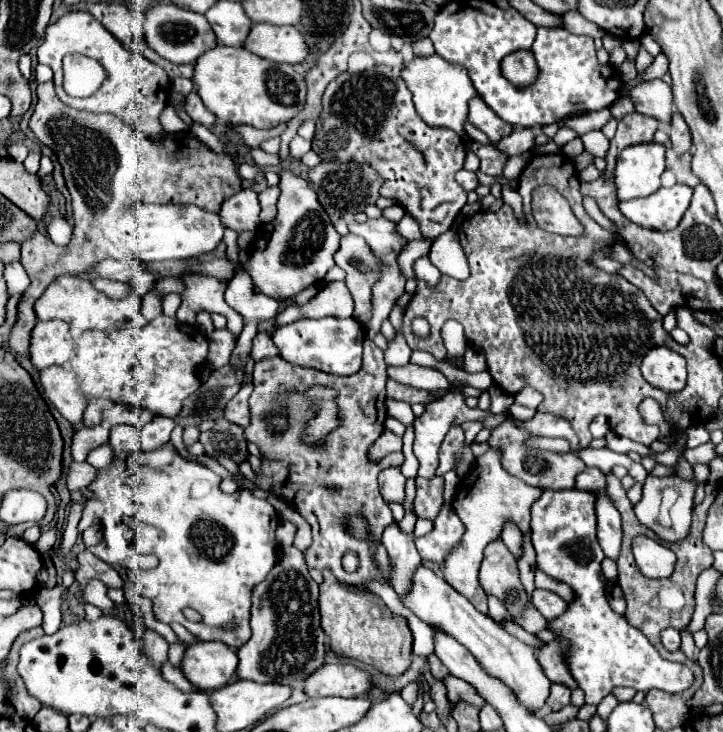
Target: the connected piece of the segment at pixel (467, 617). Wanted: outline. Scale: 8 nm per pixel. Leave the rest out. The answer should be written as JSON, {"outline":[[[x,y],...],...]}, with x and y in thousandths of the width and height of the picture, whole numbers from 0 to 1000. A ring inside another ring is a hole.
{"outline":[[[581,773],[573,784],[573,798],[567,811],[559,817],[559,828],[567,831],[578,844],[586,850],[606,855],[617,866],[628,869],[642,880],[658,902],[664,902],[664,910],[675,918],[675,923],[686,923],[692,932],[697,932],[714,951],[714,956],[730,967],[736,975],[744,973],[758,954],[761,945],[761,929],[752,921],[750,910],[744,907],[739,888],[719,877],[716,872],[705,869],[689,850],[683,850],[675,839],[664,839],[639,811],[633,811],[611,787],[598,781],[589,773]]]}

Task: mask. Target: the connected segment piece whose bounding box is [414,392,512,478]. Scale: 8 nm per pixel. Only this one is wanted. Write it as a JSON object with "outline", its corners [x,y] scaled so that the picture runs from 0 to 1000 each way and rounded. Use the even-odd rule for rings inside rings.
{"outline":[[[620,536],[620,541],[614,541],[611,546],[603,546],[598,552],[589,555],[589,563],[584,568],[578,568],[573,574],[573,590],[575,590],[575,598],[573,598],[573,620],[581,631],[581,642],[578,642],[578,650],[584,653],[598,653],[603,650],[603,639],[606,639],[606,612],[609,612],[609,604],[614,601],[620,585],[625,579],[639,579],[645,574],[656,574],[656,577],[669,577],[669,585],[683,585],[689,582],[689,577],[694,574],[703,574],[708,568],[703,566],[678,566],[678,563],[667,563],[664,557],[647,557],[645,549],[642,549],[642,541],[636,536]]]}

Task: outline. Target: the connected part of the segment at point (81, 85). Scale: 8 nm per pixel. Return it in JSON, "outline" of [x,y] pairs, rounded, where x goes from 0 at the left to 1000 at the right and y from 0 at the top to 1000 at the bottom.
{"outline":[[[111,74],[91,77],[91,128],[105,134],[127,131],[147,109],[141,87]]]}

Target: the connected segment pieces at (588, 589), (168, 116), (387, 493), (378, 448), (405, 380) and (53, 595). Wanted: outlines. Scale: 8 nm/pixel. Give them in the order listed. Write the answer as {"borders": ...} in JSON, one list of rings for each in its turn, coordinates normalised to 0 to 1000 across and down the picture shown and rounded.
{"borders":[[[[752,669],[747,683],[736,689],[736,740],[744,776],[797,809],[797,820],[758,858],[788,874],[791,883],[783,902],[799,937],[811,945],[811,962],[827,962],[852,937],[871,937],[891,945],[910,940],[932,948],[957,934],[960,923],[952,910],[913,899],[896,872],[844,831],[838,790],[830,779],[835,754],[824,738],[822,675],[805,669]]],[[[232,142],[232,145],[227,148],[221,167],[224,167],[224,172],[227,172],[232,180],[254,180],[254,178],[260,178],[260,169],[254,169],[254,167],[246,161],[243,150],[238,148],[238,142]]],[[[534,639],[531,645],[526,645],[526,675],[531,678],[531,683],[537,686],[550,686],[559,689],[559,661],[562,653],[553,645],[553,639]]],[[[531,587],[528,596],[520,601],[520,607],[512,612],[512,628],[515,631],[523,631],[535,620],[542,617],[553,617],[556,615],[556,598],[542,593],[539,587]]],[[[537,500],[537,514],[553,525],[567,525],[570,530],[586,530],[586,533],[622,533],[622,522],[611,508],[603,503],[589,500]]],[[[93,776],[89,783],[84,799],[77,803],[55,803],[50,809],[50,822],[61,836],[61,847],[58,847],[58,858],[64,866],[75,866],[83,858],[83,844],[86,844],[86,811],[104,794],[102,781],[98,776]]]]}

